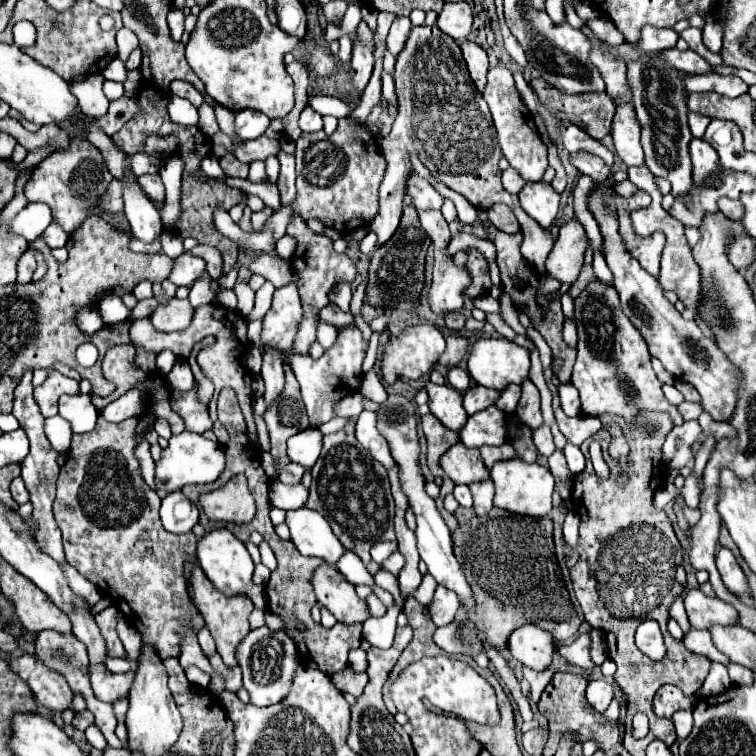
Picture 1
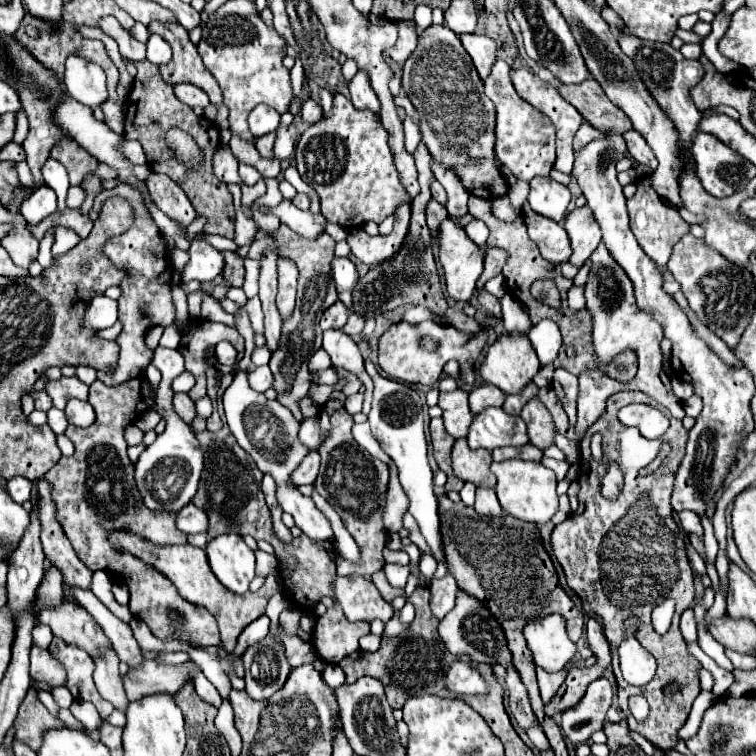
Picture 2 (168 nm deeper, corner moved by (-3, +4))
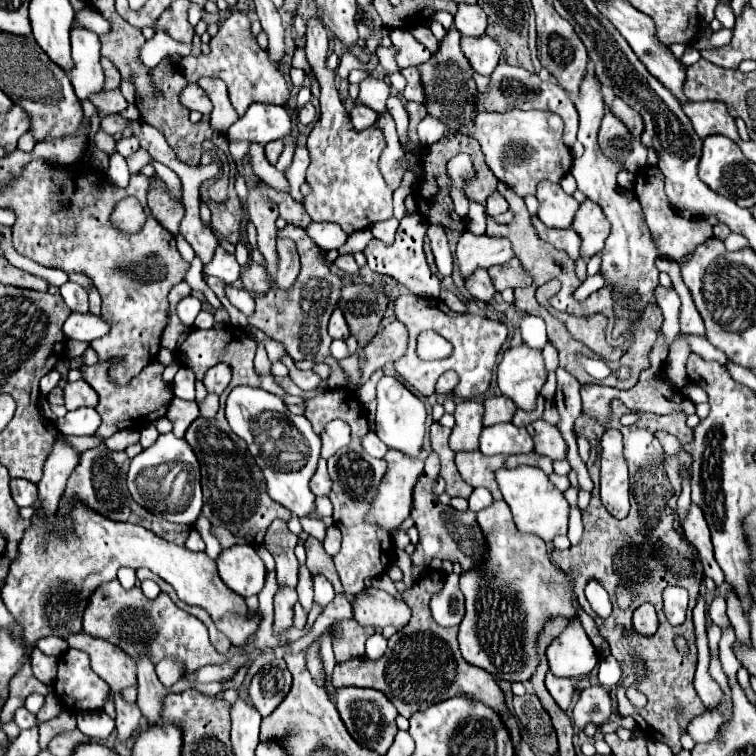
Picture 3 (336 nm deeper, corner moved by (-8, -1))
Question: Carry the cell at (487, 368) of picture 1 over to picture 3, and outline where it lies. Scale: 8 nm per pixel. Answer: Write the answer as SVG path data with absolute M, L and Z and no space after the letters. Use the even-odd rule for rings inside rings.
M526 344L508 348L498 364L496 382L504 396L516 402L522 410L534 410L542 384L546 382L546 368L540 350Z

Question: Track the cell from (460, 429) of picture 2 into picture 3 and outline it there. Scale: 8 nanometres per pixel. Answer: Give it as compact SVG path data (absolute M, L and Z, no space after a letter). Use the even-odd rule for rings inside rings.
M462 400L456 406L454 418L456 424L450 434L450 446L454 452L472 452L478 450L478 436L482 430L482 404L476 400Z

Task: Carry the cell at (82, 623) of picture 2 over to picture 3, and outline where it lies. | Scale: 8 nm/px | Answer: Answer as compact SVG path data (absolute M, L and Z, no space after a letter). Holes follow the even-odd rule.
M86 632L68 634L66 642L70 648L78 648L90 654L92 670L110 684L112 690L122 690L132 684L136 684L136 672L134 672L134 660L120 650L118 646L110 644L104 638L90 636Z

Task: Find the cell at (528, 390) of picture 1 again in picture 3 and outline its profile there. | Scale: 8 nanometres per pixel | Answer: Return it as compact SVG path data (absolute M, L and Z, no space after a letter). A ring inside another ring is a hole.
M540 418L532 424L528 424L526 428L534 440L534 446L536 446L534 450L538 454L544 454L552 460L564 460L566 458L568 446L566 446L566 442L564 442L564 438L556 426L552 426L544 418Z

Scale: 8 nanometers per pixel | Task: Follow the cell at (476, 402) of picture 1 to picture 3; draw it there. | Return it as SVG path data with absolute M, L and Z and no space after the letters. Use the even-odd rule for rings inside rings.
M494 396L484 400L484 426L494 426L496 422L510 422L516 412L516 404L506 396Z

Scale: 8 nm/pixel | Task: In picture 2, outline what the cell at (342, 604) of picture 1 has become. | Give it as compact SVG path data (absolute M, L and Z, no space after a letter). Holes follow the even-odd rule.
M337 577L335 599L341 603L343 613L349 621L373 621L381 619L387 623L395 609L387 603L373 581L363 577Z

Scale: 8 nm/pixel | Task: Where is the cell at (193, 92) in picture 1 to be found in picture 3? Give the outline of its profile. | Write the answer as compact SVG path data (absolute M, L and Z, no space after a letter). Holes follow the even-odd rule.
M188 84L180 92L180 102L188 110L196 110L200 114L210 114L212 112L212 102L210 102L210 98L204 94L204 90L198 84Z

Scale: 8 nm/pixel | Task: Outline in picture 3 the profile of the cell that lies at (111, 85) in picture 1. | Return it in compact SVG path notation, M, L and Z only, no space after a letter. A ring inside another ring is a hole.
M104 90L104 92L96 94L96 98L92 98L92 102L104 114L118 114L128 106L128 102L124 100L120 90L110 90L110 92Z

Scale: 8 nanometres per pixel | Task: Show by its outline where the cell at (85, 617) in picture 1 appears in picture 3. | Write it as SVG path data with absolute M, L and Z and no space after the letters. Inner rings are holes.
M112 692L114 696L114 706L116 706L116 734L118 740L128 740L140 724L140 708L138 704L130 704L124 700L122 692Z

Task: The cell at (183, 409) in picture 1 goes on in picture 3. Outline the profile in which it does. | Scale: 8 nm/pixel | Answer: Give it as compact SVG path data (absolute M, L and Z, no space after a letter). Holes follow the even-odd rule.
M174 398L168 406L168 414L166 418L174 424L174 434L178 438L184 436L184 432L188 430L188 426L200 416L200 410L198 410L198 404L196 402L188 402L188 400L182 400L182 398Z

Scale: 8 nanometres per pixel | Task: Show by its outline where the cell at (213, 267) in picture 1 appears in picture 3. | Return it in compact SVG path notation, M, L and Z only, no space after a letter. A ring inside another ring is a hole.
M250 262L248 266L242 268L240 280L242 280L244 288L252 294L262 294L268 290L268 276L264 274L264 268L256 262Z

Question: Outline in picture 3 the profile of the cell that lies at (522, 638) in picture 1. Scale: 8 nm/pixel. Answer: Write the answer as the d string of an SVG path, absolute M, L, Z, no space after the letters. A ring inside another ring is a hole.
M574 618L572 626L568 626L558 638L550 642L546 656L550 672L564 678L582 678L590 674L590 670L598 662L596 648L592 646L578 618Z

